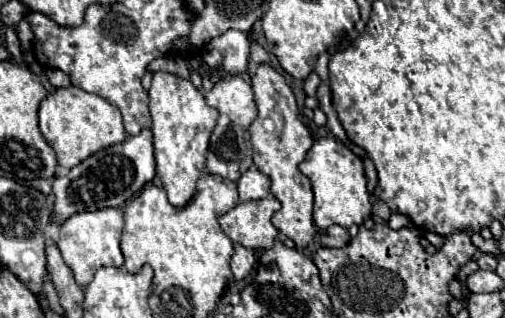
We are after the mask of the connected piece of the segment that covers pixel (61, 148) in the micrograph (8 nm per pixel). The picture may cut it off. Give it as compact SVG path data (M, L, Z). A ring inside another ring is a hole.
M77 86L57 88L39 106L39 128L47 144L55 150L57 162L63 168L73 168L81 164L91 154L101 148L113 146L125 140L125 128L121 122L121 112L97 94L89 94Z

